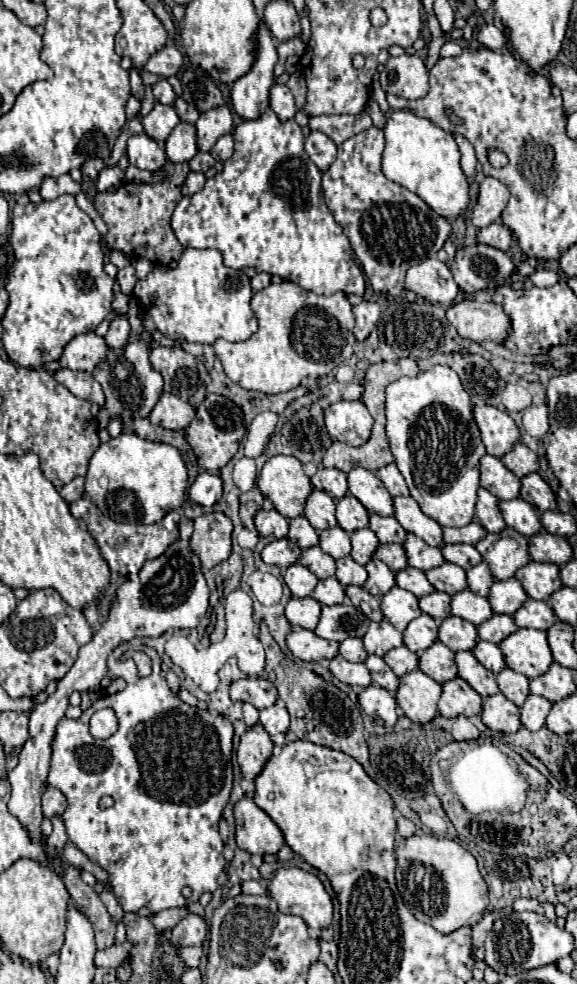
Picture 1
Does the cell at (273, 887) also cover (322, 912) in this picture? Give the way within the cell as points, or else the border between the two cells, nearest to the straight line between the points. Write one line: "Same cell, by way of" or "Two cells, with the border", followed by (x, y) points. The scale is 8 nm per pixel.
Same cell, by way of (298, 896)

